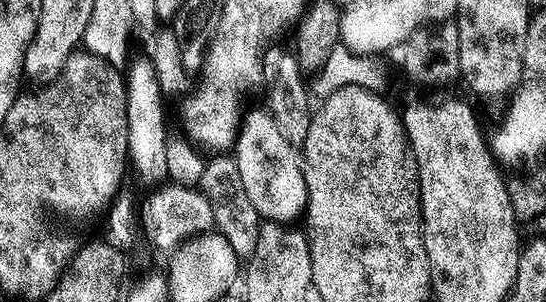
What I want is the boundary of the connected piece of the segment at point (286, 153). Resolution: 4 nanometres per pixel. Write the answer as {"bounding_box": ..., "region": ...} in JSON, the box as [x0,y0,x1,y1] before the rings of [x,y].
{"bounding_box":[235,107,309,225],"region":[[[264,107],[255,108],[244,113],[235,145],[235,159],[239,166],[239,178],[243,178],[243,190],[247,190],[247,198],[251,198],[251,206],[261,216],[262,221],[274,220],[277,224],[292,225],[297,219],[306,215],[309,207],[307,198],[307,182],[302,157],[298,149],[287,138],[280,126],[273,120],[271,111]]]}

